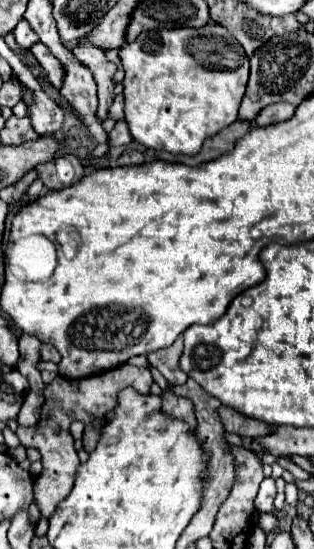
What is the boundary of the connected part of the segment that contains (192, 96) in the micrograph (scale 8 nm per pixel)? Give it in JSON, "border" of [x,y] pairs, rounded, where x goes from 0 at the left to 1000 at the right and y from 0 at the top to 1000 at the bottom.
{"border":[[[662,40],[643,51],[522,51],[522,55],[459,55],[427,77],[382,87],[382,106],[395,120],[395,208],[414,230],[414,244],[433,259],[484,273],[529,273],[554,281],[624,281],[643,273],[650,259],[688,240],[713,237],[758,215],[758,197],[790,153],[796,109],[739,69],[739,62],[688,44]]]}

